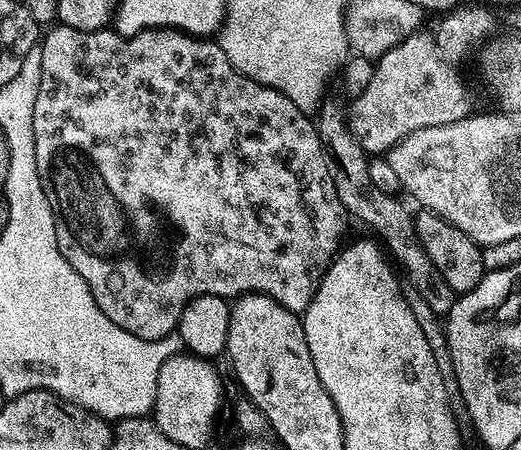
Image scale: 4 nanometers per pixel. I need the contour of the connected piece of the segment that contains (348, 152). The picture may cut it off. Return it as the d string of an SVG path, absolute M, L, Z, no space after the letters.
M329 101L321 104L316 115L318 135L321 137L326 149L326 155L330 158L330 172L332 181L336 185L336 193L340 193L340 201L346 207L347 216L359 219L367 223L384 244L385 250L392 256L393 262L400 268L401 274L406 274L405 282L414 286L416 294L422 298L422 303L434 315L445 317L449 315L456 298L456 292L444 281L440 269L428 257L428 253L420 245L418 234L414 228L414 215L404 204L398 195L384 193L372 182L372 176L368 174L370 159L368 152L356 141L349 126L344 122L344 115L337 111Z

